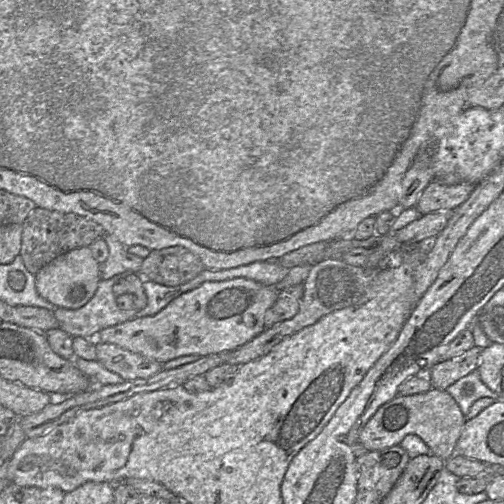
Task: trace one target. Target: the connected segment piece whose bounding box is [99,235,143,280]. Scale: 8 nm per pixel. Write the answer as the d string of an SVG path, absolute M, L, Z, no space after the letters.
M105 235L108 246L108 258L100 264L100 278L108 280L118 274L131 272L138 274L143 259L128 252L128 247L118 241L114 236Z

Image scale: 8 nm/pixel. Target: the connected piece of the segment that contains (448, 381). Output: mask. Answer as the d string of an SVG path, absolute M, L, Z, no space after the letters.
M472 348L434 365L427 373L432 388L446 390L459 379L477 370L479 356L484 348Z

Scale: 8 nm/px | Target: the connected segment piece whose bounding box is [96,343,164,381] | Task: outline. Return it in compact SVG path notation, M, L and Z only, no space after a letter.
M97 343L97 361L124 381L149 378L164 370L163 364L140 354L131 352L116 344Z

